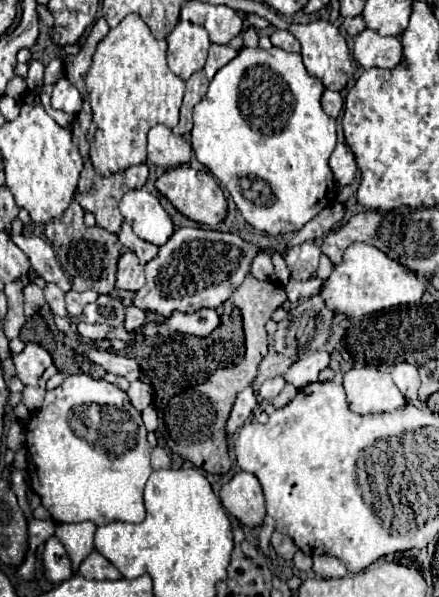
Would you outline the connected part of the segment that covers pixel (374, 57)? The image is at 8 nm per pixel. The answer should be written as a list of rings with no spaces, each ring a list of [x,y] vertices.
[[[364,29],[354,37],[352,55],[364,69],[392,69],[402,59],[402,43],[398,37],[382,37],[372,29]]]

